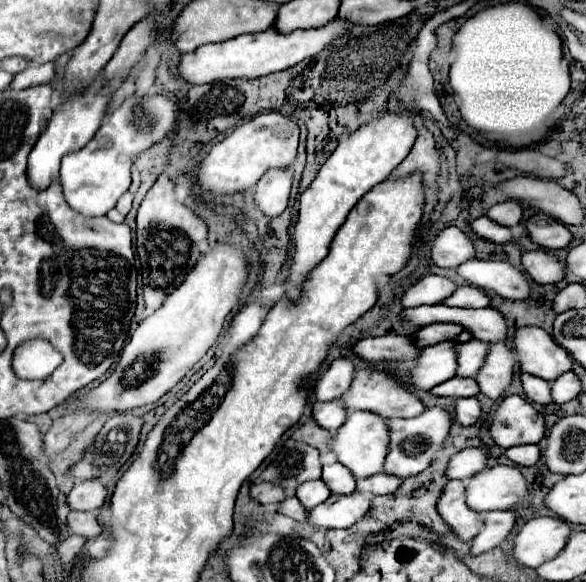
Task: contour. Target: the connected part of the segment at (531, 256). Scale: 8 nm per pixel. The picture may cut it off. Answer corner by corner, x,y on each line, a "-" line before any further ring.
542,248
534,252
524,252
522,266
532,276
532,280
538,284
556,284
566,274
564,264
554,254

